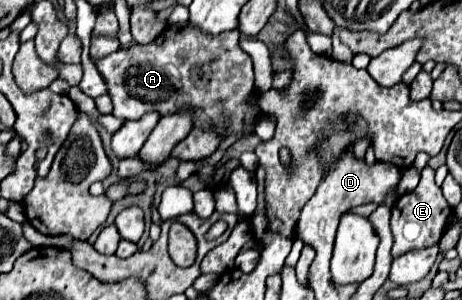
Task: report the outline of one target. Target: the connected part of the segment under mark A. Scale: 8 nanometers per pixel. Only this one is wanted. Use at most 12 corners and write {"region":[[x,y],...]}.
{"region":[[167,25],[91,61],[113,115],[183,109],[225,135],[261,119],[237,29]]}

